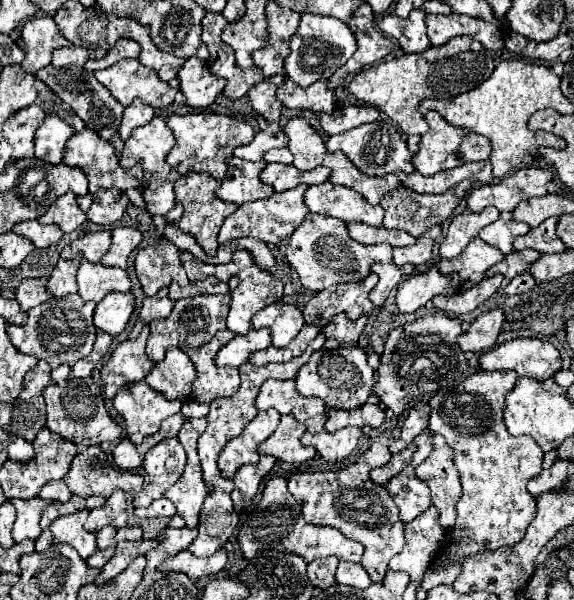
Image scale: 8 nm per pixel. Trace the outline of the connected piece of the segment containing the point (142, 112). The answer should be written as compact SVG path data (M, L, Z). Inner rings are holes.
M135 100L131 106L127 106L123 112L121 126L119 126L121 140L127 140L135 128L147 124L153 116L155 116L153 108L149 108L147 104L141 104L141 100Z

